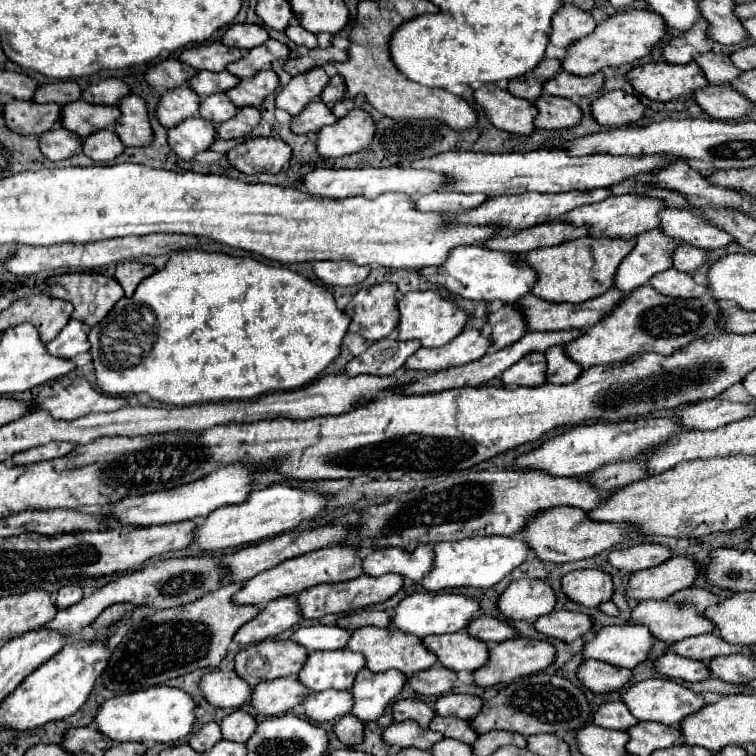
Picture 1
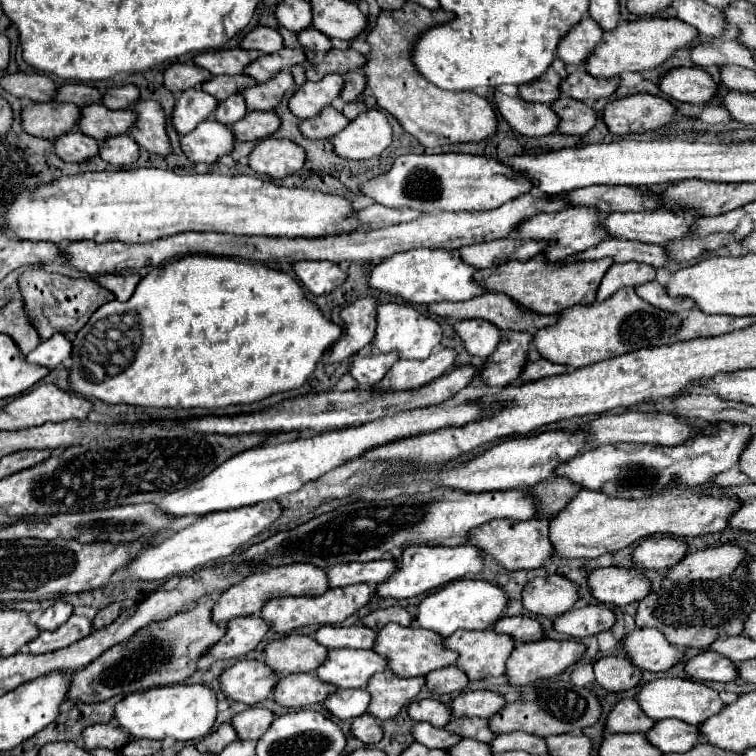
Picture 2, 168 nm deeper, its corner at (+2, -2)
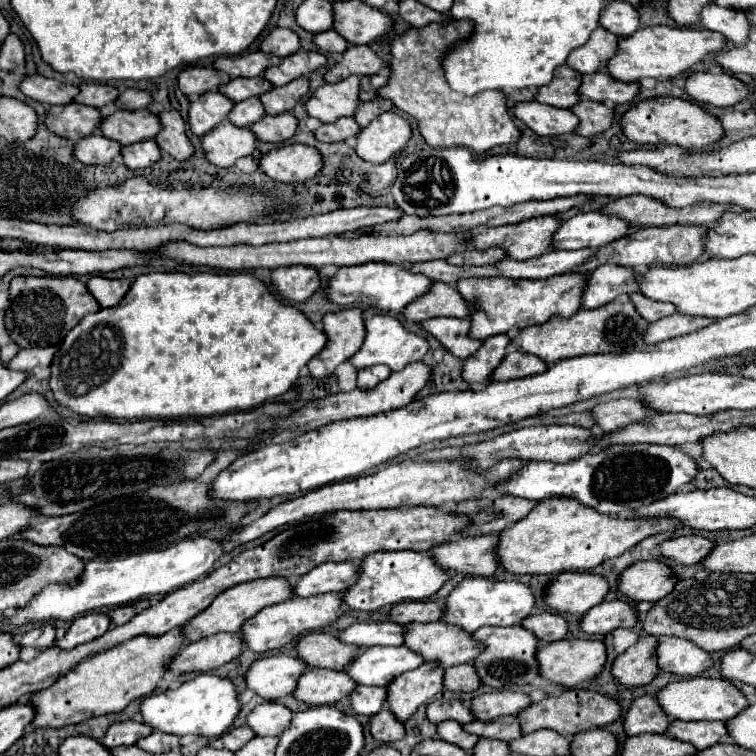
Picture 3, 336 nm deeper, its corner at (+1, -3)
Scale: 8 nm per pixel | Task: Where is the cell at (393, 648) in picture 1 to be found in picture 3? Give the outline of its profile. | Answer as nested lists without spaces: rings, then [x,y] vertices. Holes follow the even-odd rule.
[[[444,622],[408,624],[408,626],[404,626],[404,646],[410,648],[412,652],[418,652],[424,658],[424,662],[442,664],[442,668],[450,668],[450,666],[472,662],[482,652],[482,644],[472,640],[468,632],[464,632],[458,626],[448,626]]]

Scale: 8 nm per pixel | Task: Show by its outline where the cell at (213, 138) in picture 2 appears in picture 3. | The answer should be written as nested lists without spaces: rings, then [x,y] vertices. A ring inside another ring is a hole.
[[[222,120],[218,128],[212,128],[202,136],[202,150],[206,160],[214,166],[228,168],[238,158],[252,154],[256,148],[256,136],[248,128],[238,128],[228,120]]]

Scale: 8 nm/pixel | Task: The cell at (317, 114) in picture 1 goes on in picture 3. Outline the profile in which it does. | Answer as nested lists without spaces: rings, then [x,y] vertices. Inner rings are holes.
[[[338,118],[336,122],[330,122],[330,124],[322,124],[314,136],[320,140],[320,142],[342,142],[346,138],[352,138],[360,132],[360,126],[356,124],[354,118]]]

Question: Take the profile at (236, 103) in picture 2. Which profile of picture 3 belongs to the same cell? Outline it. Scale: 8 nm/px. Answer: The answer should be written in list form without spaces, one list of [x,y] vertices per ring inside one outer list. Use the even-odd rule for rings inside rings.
[[[250,98],[250,100],[238,102],[238,104],[230,110],[228,120],[230,120],[234,126],[250,126],[250,124],[258,122],[262,116],[264,116],[262,102],[260,102],[258,98]]]

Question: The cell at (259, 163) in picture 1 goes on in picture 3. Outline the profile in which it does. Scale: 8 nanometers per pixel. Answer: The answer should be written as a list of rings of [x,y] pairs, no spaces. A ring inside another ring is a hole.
[[[288,144],[262,154],[260,168],[276,182],[304,182],[318,174],[322,156],[312,146]]]

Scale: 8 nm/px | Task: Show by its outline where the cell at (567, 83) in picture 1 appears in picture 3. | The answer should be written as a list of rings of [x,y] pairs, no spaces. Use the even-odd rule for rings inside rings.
[[[594,72],[582,76],[580,96],[594,100],[594,102],[606,102],[606,104],[626,104],[632,102],[638,94],[638,82],[620,82],[608,76],[606,72]]]

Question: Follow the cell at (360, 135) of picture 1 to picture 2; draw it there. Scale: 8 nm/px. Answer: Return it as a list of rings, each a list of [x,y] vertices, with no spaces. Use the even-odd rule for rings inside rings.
[[[369,109],[333,137],[333,147],[345,159],[371,159],[391,145],[391,125],[381,109]]]

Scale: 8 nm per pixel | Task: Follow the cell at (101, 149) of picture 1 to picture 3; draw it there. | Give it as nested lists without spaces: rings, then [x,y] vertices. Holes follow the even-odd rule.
[[[144,140],[130,146],[122,146],[122,160],[132,170],[152,166],[154,162],[160,160],[160,156],[162,152],[154,140]]]

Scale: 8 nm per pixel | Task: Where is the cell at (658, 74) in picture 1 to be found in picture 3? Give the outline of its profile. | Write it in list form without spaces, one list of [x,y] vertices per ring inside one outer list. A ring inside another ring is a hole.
[[[694,72],[686,78],[686,92],[698,104],[734,106],[748,96],[748,88],[732,74]]]

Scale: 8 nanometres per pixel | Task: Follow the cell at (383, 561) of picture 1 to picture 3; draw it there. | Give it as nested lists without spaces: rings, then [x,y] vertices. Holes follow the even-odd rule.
[[[354,562],[318,564],[318,568],[310,570],[296,582],[294,592],[302,598],[324,592],[344,592],[344,588],[354,584],[354,580],[358,580],[358,564]]]

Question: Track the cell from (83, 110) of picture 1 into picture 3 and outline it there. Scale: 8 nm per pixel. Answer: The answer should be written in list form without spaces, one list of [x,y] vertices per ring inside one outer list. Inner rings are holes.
[[[116,110],[114,114],[102,118],[100,132],[104,136],[126,136],[126,138],[112,138],[118,144],[134,144],[142,140],[150,140],[160,132],[160,120],[150,110]]]

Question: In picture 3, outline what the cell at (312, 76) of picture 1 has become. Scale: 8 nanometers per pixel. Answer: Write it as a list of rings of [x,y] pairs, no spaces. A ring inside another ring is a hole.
[[[358,76],[320,86],[304,104],[308,116],[318,118],[320,122],[334,122],[336,118],[352,116],[358,106],[358,86]]]

